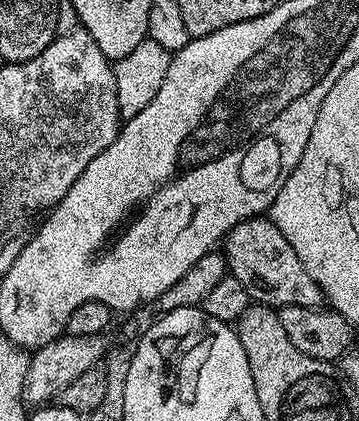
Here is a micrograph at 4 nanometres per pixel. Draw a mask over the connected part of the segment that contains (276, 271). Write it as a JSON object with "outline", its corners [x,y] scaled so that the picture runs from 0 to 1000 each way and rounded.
{"outline":[[[747,515],[682,520],[655,534],[621,570],[621,603],[635,651],[666,665],[688,686],[696,713],[716,724],[747,724],[763,734],[844,724],[894,729],[900,703],[889,677],[866,667],[866,648],[844,639],[844,620],[822,603],[822,591],[777,553],[777,544]]]}

